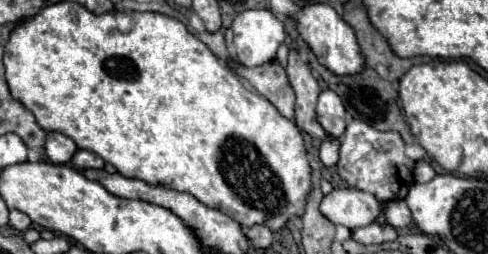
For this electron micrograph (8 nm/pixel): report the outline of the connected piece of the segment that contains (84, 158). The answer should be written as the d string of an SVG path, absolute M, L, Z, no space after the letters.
M78 149L70 161L76 169L88 169L88 167L94 167L94 169L102 169L104 167L104 159L98 157L96 153L92 151L84 151L84 149Z

